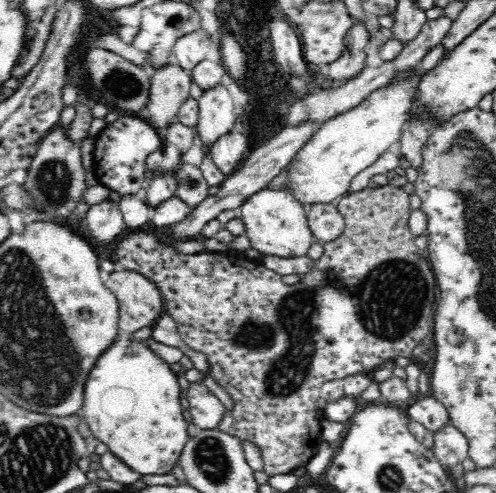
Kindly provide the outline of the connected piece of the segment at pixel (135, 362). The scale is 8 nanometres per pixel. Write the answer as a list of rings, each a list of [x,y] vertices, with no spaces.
[[[131,335],[117,338],[96,359],[86,382],[83,410],[90,430],[136,472],[164,474],[188,442],[178,373],[150,347]]]

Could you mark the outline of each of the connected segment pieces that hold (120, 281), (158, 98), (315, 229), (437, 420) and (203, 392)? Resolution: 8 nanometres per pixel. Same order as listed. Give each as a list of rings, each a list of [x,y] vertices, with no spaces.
[[[119,268],[110,274],[105,283],[119,302],[118,326],[125,333],[150,326],[162,316],[165,299],[161,290],[152,279],[140,272]]]
[[[173,58],[156,67],[150,77],[146,107],[150,110],[150,118],[154,123],[152,126],[160,130],[177,121],[180,105],[190,97],[193,78],[190,71],[174,62]]]
[[[310,203],[307,209],[308,226],[317,242],[329,242],[344,232],[344,216],[334,203]]]
[[[431,395],[410,405],[407,412],[414,422],[424,426],[432,434],[436,434],[450,425],[448,409]]]
[[[190,383],[186,394],[187,409],[192,415],[192,422],[201,430],[216,429],[227,410],[220,398],[204,383]]]

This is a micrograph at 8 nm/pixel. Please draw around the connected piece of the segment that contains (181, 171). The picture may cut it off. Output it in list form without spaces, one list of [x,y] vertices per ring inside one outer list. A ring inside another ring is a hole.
[[[182,162],[175,169],[179,180],[176,196],[194,208],[208,196],[209,186],[198,167]]]

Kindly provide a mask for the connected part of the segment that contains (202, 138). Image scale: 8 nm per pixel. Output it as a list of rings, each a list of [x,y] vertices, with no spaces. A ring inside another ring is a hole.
[[[217,84],[204,90],[198,99],[200,105],[200,121],[196,126],[197,141],[210,147],[220,136],[228,134],[238,126],[232,96],[224,85]]]

